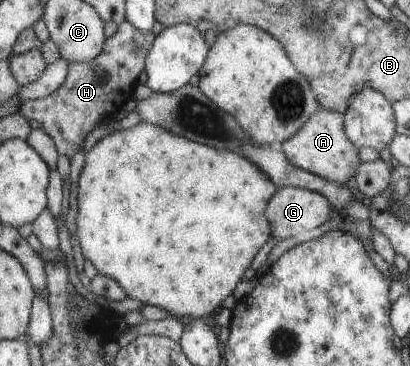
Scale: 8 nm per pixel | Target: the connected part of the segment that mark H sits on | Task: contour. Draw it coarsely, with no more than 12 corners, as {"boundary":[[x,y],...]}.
{"boundary":[[125,20],[99,56],[17,111],[70,159],[130,104],[154,40]]}

